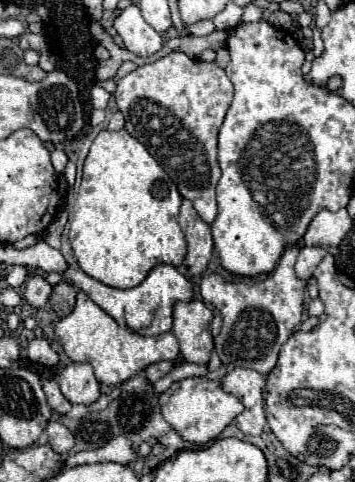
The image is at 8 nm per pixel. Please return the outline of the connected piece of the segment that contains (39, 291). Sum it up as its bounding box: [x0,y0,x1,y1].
[24,276,52,308]

